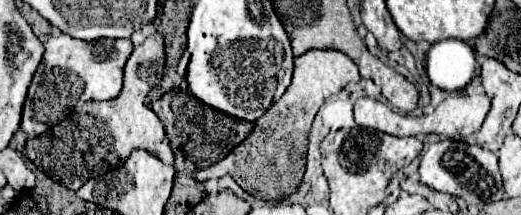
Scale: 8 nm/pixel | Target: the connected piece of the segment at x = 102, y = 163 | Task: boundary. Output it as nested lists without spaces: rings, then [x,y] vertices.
[[[153,33],[141,45],[137,45],[125,63],[123,89],[119,97],[111,101],[89,101],[75,109],[65,121],[45,131],[37,139],[29,139],[23,155],[33,161],[45,175],[61,185],[77,191],[93,177],[121,167],[133,149],[145,149],[159,157],[167,165],[174,164],[174,153],[165,137],[165,129],[159,117],[145,105],[147,93],[161,81],[165,67],[163,35]]]

